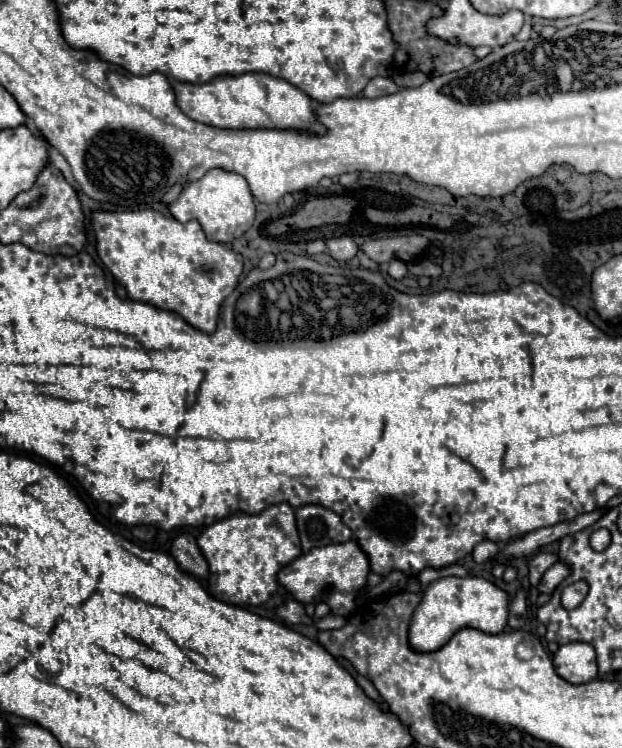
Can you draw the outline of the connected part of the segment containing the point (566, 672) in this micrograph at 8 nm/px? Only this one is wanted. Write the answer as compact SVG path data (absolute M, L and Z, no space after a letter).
M571 642L561 646L553 656L557 674L571 684L585 684L597 678L595 650L585 642Z

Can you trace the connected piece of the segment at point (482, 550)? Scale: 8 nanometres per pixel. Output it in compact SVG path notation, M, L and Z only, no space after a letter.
M483 540L483 542L479 542L477 546L475 546L475 550L473 550L473 560L477 562L477 564L481 564L481 562L485 562L485 560L489 560L491 556L495 556L498 553L498 546L495 542L491 542L491 540Z

